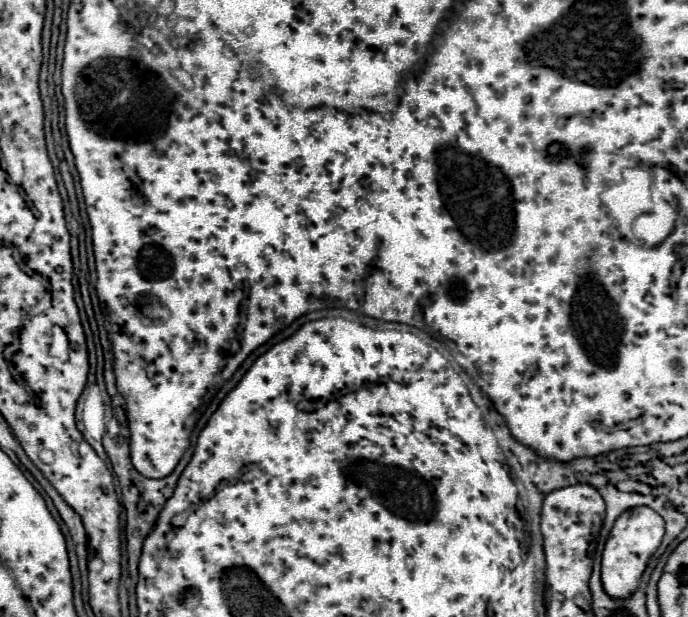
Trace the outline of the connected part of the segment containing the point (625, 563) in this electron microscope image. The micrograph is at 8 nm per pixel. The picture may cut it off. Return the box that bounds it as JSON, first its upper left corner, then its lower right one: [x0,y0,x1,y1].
[600,506,664,600]

